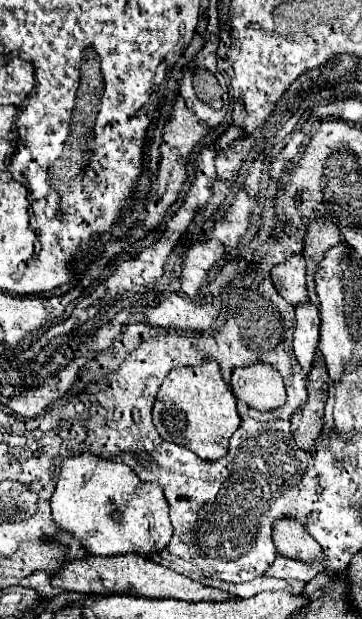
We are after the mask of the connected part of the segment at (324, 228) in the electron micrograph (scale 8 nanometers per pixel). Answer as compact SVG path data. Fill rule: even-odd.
M320 216L316 220L312 220L306 228L306 234L304 234L304 250L302 250L302 256L306 258L306 284L308 286L308 296L312 300L316 300L316 294L314 294L314 270L318 268L324 252L332 246L340 244L340 230L336 228L336 224L330 220L330 216Z

